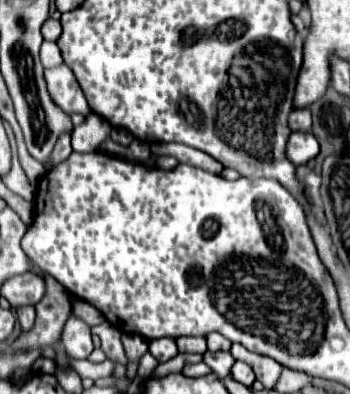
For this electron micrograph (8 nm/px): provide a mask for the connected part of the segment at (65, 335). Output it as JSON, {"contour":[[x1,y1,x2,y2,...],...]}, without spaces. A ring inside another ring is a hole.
{"contour":[[70,314,70,318,66,320,60,342,62,342,64,350,66,350,66,354,70,358,76,358,76,360,88,358,90,352,94,350,92,336,90,336,90,326,86,326,86,322,80,320,74,314]]}

